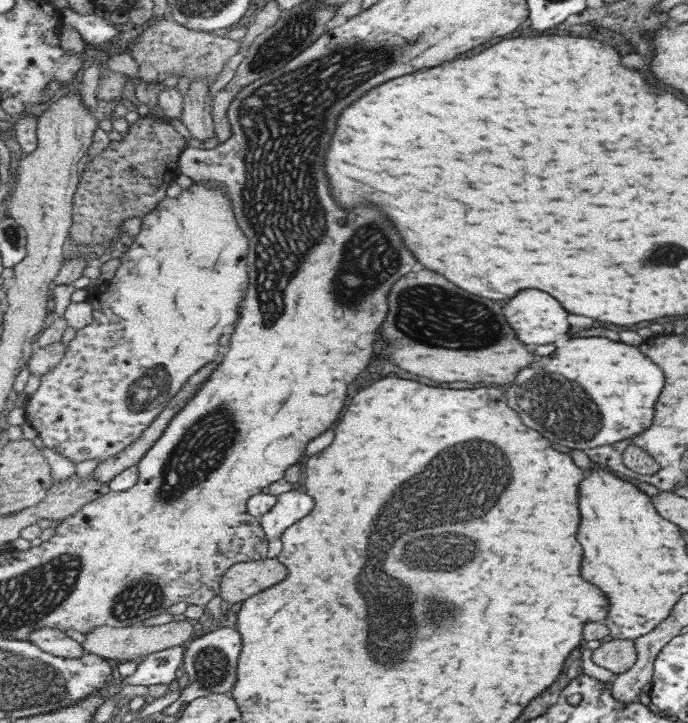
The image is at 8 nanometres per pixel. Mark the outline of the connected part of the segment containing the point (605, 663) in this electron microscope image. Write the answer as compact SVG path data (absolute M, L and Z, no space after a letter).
M611 639L593 649L590 659L593 664L616 676L629 670L629 667L635 662L634 642L629 639Z

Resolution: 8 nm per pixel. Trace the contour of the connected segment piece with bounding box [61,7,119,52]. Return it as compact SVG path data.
M70 7L62 8L63 24L73 26L79 33L81 38L89 43L103 46L102 52L111 50L111 40L119 34L119 31L113 27L107 17L96 16L94 13L90 15L77 14Z

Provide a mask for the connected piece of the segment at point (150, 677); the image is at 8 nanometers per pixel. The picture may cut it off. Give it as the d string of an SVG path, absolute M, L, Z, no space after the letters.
M173 648L147 654L134 673L121 680L121 688L125 685L153 686L155 684L173 684L178 678L178 670L184 664L185 648Z

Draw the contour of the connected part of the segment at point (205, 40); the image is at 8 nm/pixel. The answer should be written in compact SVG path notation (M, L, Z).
M163 19L138 35L137 43L131 47L131 56L139 64L140 81L145 83L161 82L170 74L175 74L185 75L191 82L193 79L205 79L211 84L239 48L241 41L225 38L221 33L195 31L175 20Z

